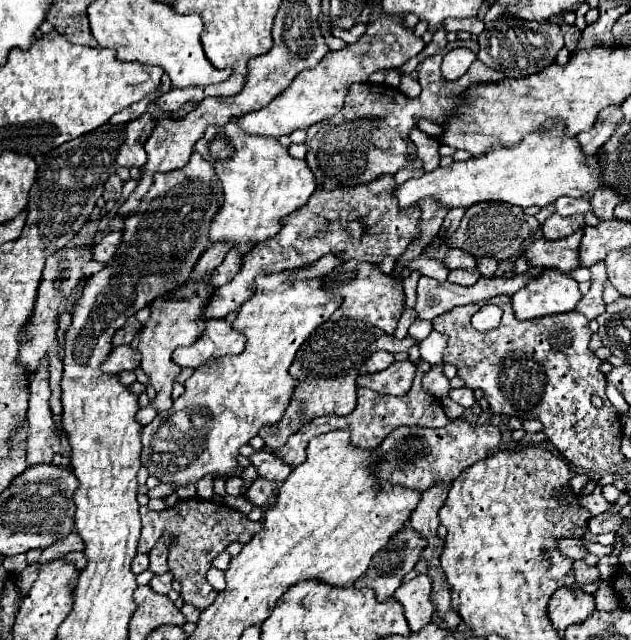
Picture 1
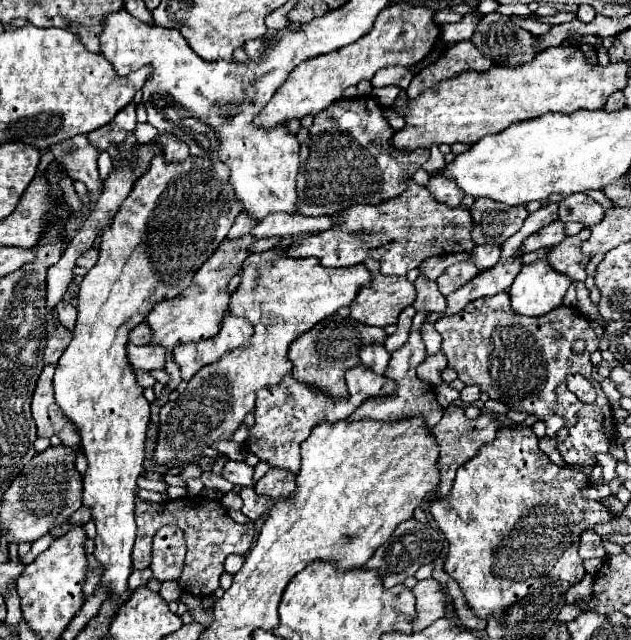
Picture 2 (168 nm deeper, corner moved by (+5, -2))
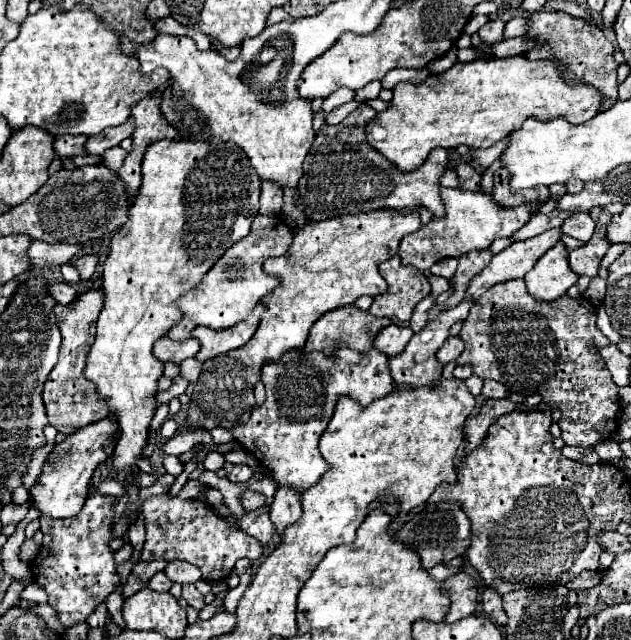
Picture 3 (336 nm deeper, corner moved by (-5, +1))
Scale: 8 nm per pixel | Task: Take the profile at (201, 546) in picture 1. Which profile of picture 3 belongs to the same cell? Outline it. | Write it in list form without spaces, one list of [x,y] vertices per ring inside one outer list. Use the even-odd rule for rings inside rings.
[[[151,496],[141,506],[147,528],[147,540],[141,552],[145,562],[153,558],[165,558],[168,562],[185,560],[203,572],[203,580],[219,582],[227,578],[239,558],[249,558],[251,562],[261,558],[263,546],[243,530],[233,530],[225,520],[215,516],[215,510],[209,504],[201,500],[173,498],[165,508],[165,498],[169,496]]]

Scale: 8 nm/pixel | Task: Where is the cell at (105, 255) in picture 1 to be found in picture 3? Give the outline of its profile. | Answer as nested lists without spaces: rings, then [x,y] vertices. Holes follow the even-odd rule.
[[[79,256],[71,264],[79,270],[79,278],[81,280],[89,280],[93,276],[95,268],[97,268],[97,262],[99,262],[97,256]]]

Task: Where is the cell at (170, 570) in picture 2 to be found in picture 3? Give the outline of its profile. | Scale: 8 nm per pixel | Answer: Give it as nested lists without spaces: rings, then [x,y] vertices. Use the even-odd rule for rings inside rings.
[[[173,560],[167,564],[165,574],[179,584],[195,584],[197,580],[201,580],[201,572],[197,566],[191,566],[189,562],[181,562],[181,560]]]

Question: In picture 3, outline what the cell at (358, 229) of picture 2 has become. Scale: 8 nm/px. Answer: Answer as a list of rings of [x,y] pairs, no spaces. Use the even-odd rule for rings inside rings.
[[[441,188],[441,198],[445,204],[447,216],[433,218],[427,226],[403,238],[401,242],[403,264],[411,264],[419,270],[429,270],[435,262],[443,258],[461,258],[471,250],[483,250],[491,246],[495,238],[511,236],[519,228],[523,228],[531,220],[533,210],[537,206],[535,202],[529,202],[515,208],[503,208],[493,200],[491,194],[463,192],[463,190],[451,190],[451,188]]]

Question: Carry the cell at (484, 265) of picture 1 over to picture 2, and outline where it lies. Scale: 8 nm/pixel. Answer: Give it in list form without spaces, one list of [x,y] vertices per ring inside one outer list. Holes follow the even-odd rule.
[[[477,245],[473,251],[469,251],[469,257],[471,257],[469,261],[477,265],[479,271],[483,271],[499,261],[499,249],[501,249],[499,245],[483,245],[483,247]]]

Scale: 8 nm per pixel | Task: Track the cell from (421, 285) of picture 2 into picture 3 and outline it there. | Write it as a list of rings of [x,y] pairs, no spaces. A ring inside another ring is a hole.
[[[429,276],[429,284],[431,284],[431,294],[433,296],[439,296],[439,294],[443,294],[443,292],[447,292],[449,290],[449,280],[447,278],[443,278],[443,276]]]

